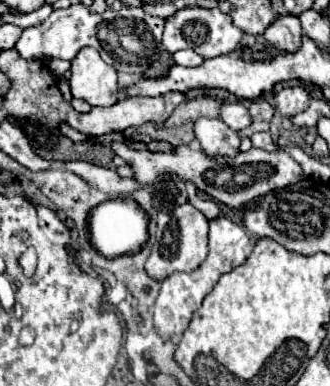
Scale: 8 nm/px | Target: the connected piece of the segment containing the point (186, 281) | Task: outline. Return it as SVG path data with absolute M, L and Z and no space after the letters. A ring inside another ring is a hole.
M217 217L209 221L209 255L201 263L201 267L193 273L173 273L161 283L161 291L155 301L155 331L161 337L183 335L183 331L191 323L191 315L201 307L205 295L217 285L219 277L241 265L249 257L251 249L253 241L241 225L229 221L227 217Z

